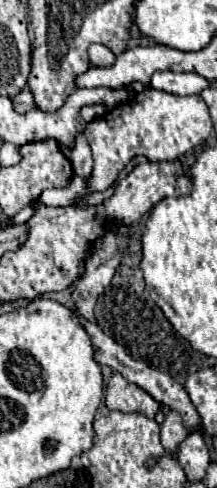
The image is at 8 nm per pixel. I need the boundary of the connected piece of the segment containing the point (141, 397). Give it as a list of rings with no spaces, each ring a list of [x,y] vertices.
[[[113,373],[107,389],[109,389],[105,393],[107,409],[117,409],[123,413],[143,413],[149,419],[153,419],[155,413],[159,411],[159,403],[149,393],[129,383],[121,373]]]

